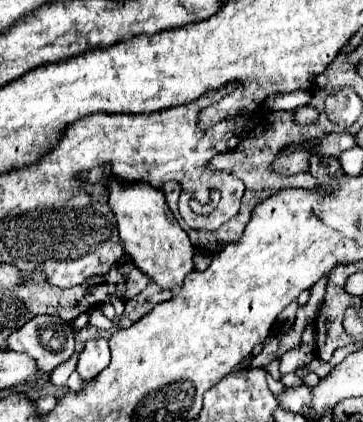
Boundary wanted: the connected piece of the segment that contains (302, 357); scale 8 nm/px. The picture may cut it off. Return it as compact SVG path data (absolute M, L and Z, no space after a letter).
M301 344L289 352L285 352L281 356L281 374L289 374L289 372L295 372L303 366L307 366L313 358L317 358L317 352L315 352L315 346L307 346L307 344Z

